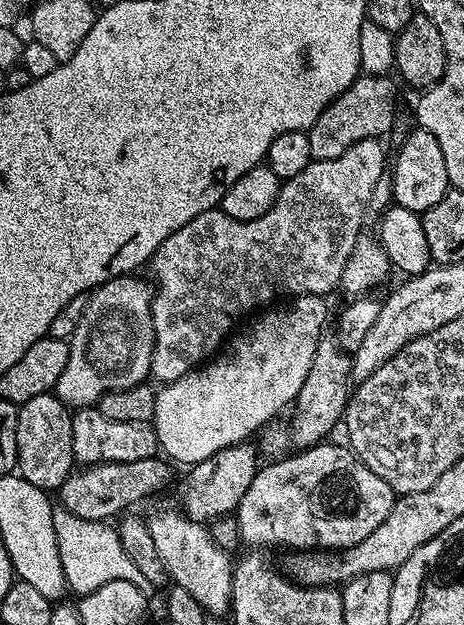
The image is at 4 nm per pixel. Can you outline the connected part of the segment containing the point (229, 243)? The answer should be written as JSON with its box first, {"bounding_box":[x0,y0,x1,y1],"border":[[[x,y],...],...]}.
{"bounding_box":[149,138,387,384],"border":[[[379,138],[359,140],[359,144],[351,144],[351,148],[347,148],[347,152],[343,152],[343,156],[322,158],[309,162],[307,168],[303,168],[303,172],[299,172],[299,176],[291,176],[282,181],[281,191],[275,200],[275,204],[266,214],[259,216],[255,220],[247,220],[246,222],[243,220],[235,220],[231,216],[224,214],[220,208],[214,208],[207,212],[203,212],[199,216],[195,216],[195,220],[183,224],[183,228],[179,228],[179,232],[167,236],[167,240],[163,240],[163,244],[159,244],[159,248],[153,253],[151,259],[154,278],[152,278],[152,281],[155,283],[155,293],[152,301],[153,359],[151,360],[151,368],[149,369],[150,375],[152,375],[154,379],[156,377],[158,378],[158,383],[164,384],[166,382],[179,380],[187,372],[197,369],[197,367],[202,365],[206,360],[212,359],[214,355],[222,349],[226,339],[234,333],[235,327],[238,325],[236,322],[239,321],[244,314],[250,313],[249,315],[252,315],[258,308],[268,307],[270,303],[272,303],[269,301],[272,300],[273,294],[289,294],[288,296],[296,296],[298,294],[320,294],[322,296],[329,296],[329,293],[331,293],[333,289],[336,291],[338,287],[340,287],[343,268],[347,268],[347,260],[355,248],[357,238],[363,233],[364,226],[361,225],[364,224],[365,218],[367,219],[367,215],[369,214],[371,192],[375,192],[375,184],[379,184],[379,180],[386,177],[387,174],[385,144],[386,143]]]}

